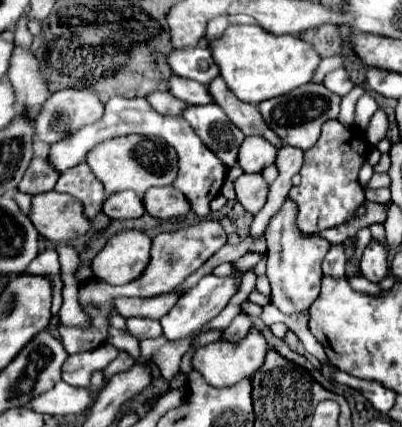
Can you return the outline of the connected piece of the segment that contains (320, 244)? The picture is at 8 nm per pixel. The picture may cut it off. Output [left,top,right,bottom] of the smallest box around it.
[267,199,331,313]

